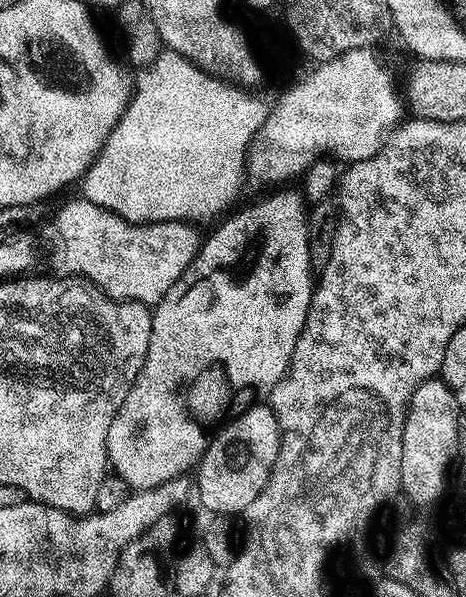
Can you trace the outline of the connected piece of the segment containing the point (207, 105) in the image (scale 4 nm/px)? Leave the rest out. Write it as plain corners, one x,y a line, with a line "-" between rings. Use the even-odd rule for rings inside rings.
164,51
160,53
153,64
146,66
142,70
140,77
136,76
133,81
133,96
131,104
123,113
117,127
112,131
103,149
100,151
95,162
81,178
82,196
87,200
105,207
126,218
127,221
138,221
146,223
148,221
191,221
195,217
215,217
218,218
223,208
234,199
239,193
239,184
242,186
245,181
245,162
247,160
247,148
251,145
251,140
255,137
256,131
263,126
265,108
261,102
253,97
249,97
248,92
242,91
234,84
228,83
218,77
212,77
210,73
200,69
199,66
183,57
179,53

